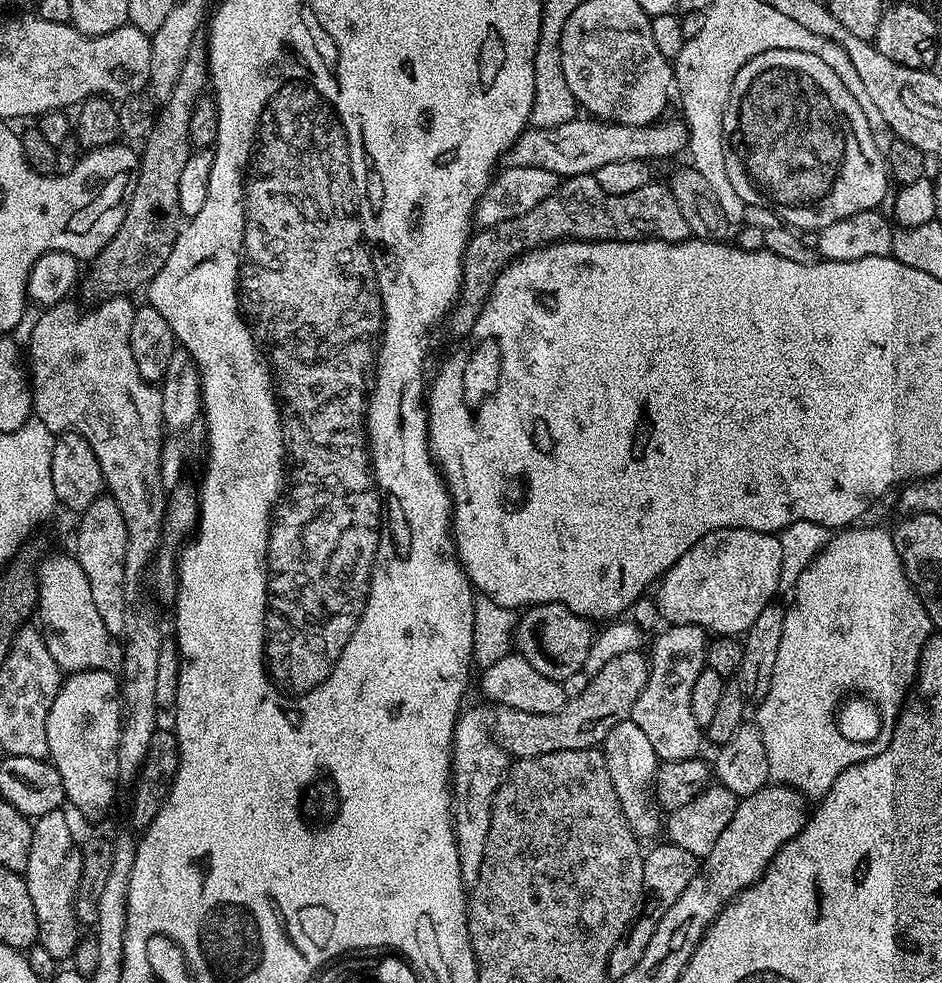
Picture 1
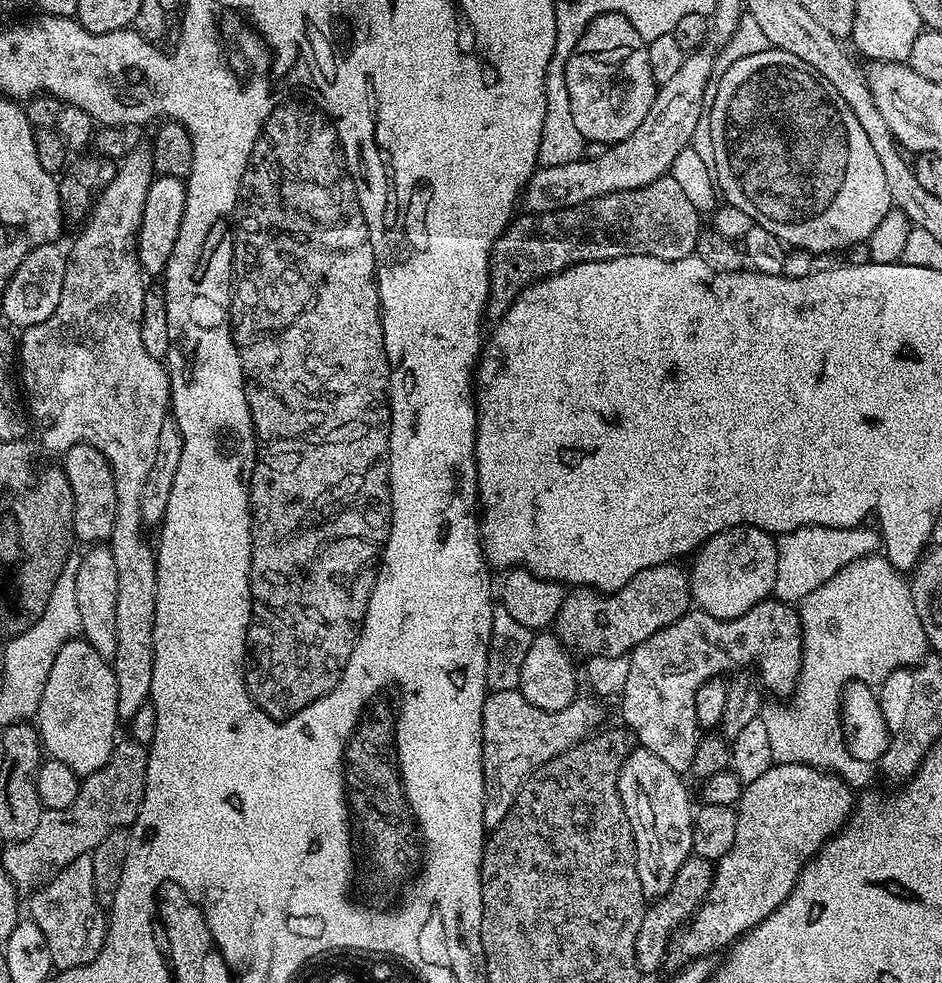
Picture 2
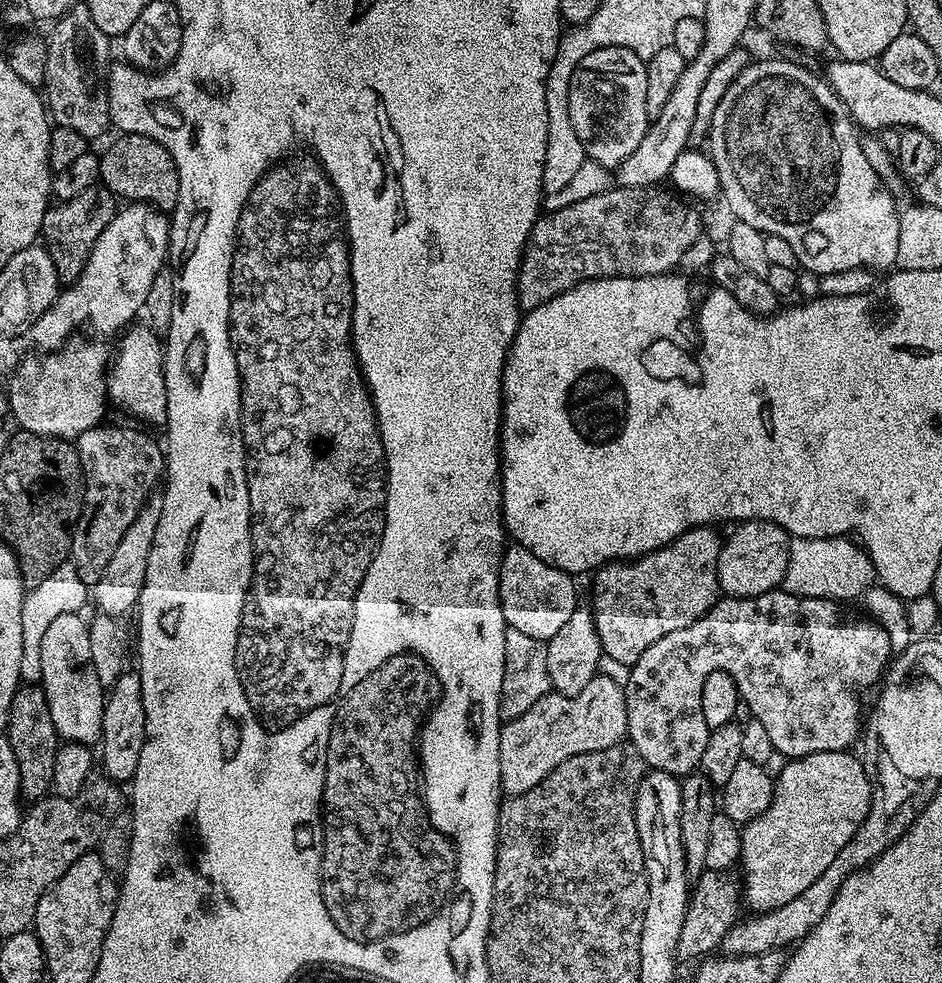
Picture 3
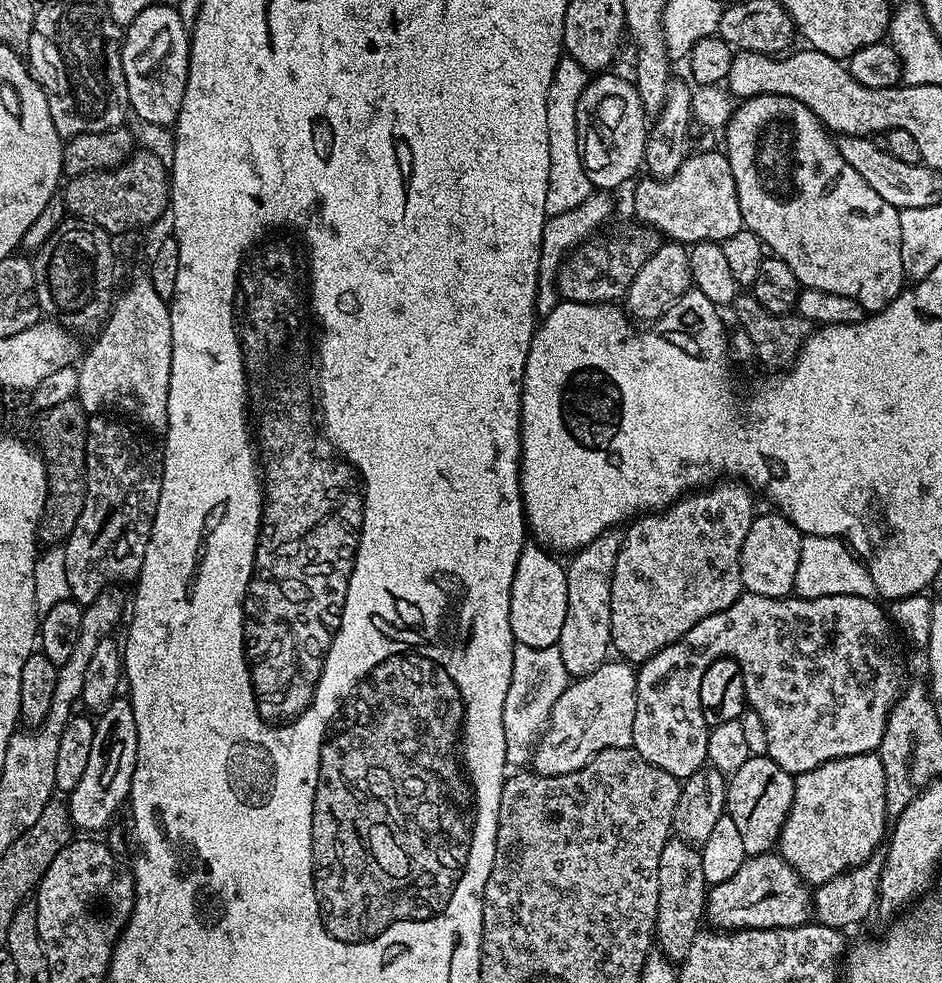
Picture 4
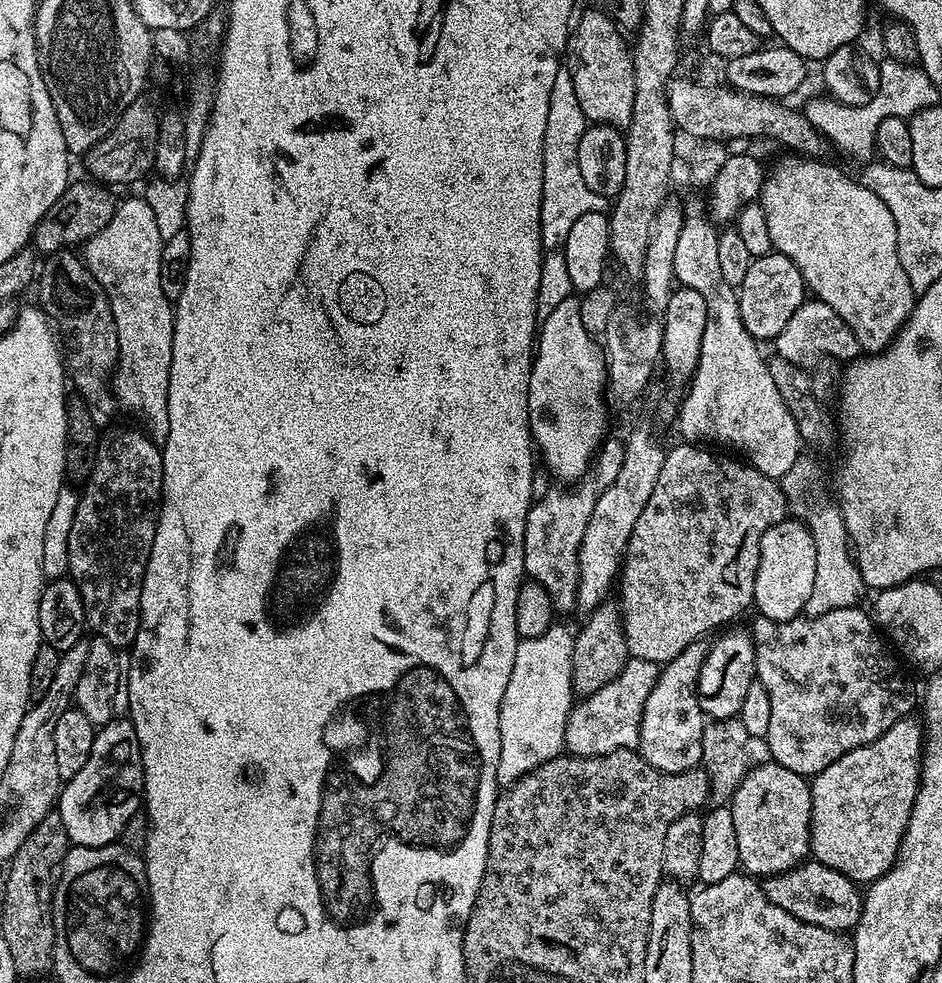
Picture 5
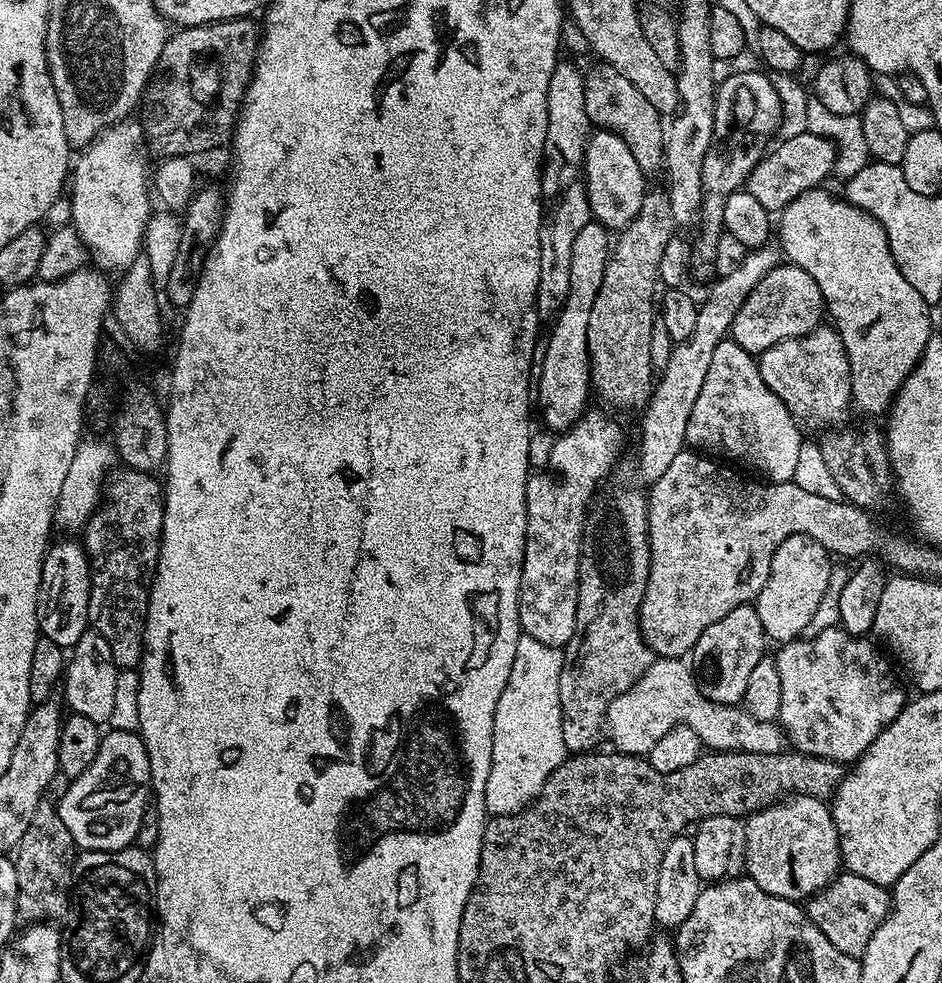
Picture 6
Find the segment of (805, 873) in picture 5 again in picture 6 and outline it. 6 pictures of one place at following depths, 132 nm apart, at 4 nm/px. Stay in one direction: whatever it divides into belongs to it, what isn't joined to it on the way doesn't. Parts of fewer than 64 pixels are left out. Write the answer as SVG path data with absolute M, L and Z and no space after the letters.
M847 870L841 871L835 880L831 880L820 892L815 892L806 901L808 917L842 950L857 958L864 955L866 946L874 930L885 920L891 908L891 893L885 885L870 882L869 879L856 876Z

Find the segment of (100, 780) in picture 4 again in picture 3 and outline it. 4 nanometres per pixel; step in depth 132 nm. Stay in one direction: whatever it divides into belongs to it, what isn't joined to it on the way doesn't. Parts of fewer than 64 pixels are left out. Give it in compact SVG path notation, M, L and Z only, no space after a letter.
M129 670L114 682L114 686L107 689L104 701L104 714L102 716L102 734L98 741L98 752L104 755L103 775L113 782L131 781L132 775L136 772L138 758L142 758L142 746L146 738L146 710L142 706L142 682L140 681L139 671Z

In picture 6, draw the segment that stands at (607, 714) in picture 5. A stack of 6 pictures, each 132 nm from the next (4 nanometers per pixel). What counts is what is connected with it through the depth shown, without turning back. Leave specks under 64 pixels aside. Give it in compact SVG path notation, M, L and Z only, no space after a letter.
M656 658L630 690L618 694L610 702L606 717L606 736L612 739L611 747L628 756L647 757L658 738L677 726L694 730L705 749L717 752L778 752L785 747L786 737L779 723L756 720L743 707L735 704L715 704L696 685L690 669L680 658Z

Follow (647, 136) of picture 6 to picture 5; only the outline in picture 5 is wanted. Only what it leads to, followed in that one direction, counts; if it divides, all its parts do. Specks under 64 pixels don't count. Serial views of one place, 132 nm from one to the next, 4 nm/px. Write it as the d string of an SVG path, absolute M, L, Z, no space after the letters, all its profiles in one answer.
M607 11L584 12L580 16L580 21L578 20L579 16L569 33L564 55L564 67L570 74L578 104L582 107L584 117L589 123L603 123L611 127L626 128L632 120L636 79L629 47L627 50L624 44L625 37Z

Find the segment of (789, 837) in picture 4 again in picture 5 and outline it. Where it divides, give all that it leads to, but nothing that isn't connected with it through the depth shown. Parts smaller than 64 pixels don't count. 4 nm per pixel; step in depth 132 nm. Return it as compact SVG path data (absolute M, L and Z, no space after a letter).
M905 718L894 722L886 734L861 748L850 750L838 762L811 777L811 855L857 882L871 882L892 868L910 822L920 789L922 745L926 736L921 725Z

